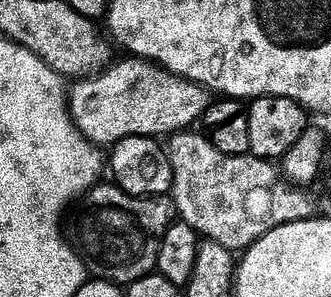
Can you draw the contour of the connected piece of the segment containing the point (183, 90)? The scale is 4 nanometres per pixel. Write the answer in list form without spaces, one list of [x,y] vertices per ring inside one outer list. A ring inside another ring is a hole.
[[[123,58],[96,73],[95,76],[86,76],[75,81],[68,92],[68,111],[72,114],[72,121],[76,128],[84,135],[89,144],[97,146],[114,146],[126,138],[135,136],[151,136],[153,138],[171,138],[178,132],[191,129],[203,121],[208,107],[214,103],[213,97],[207,88],[189,80],[167,72],[159,64],[151,60],[139,58]]]

